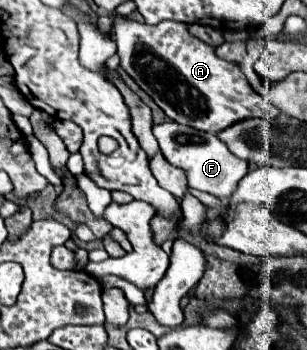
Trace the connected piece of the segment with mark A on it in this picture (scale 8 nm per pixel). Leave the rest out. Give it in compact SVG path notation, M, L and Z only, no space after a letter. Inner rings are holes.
M114 17L114 33L120 67L154 99L170 121L216 135L250 117L272 121L280 115L278 107L266 103L250 87L238 65L216 57L214 49L190 35L184 23L162 21L158 25L146 25L128 17Z

